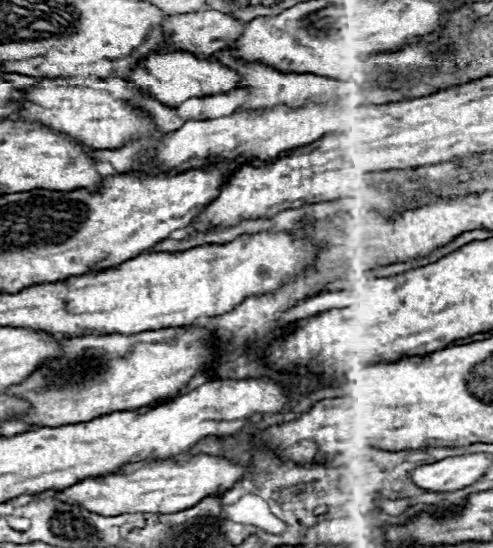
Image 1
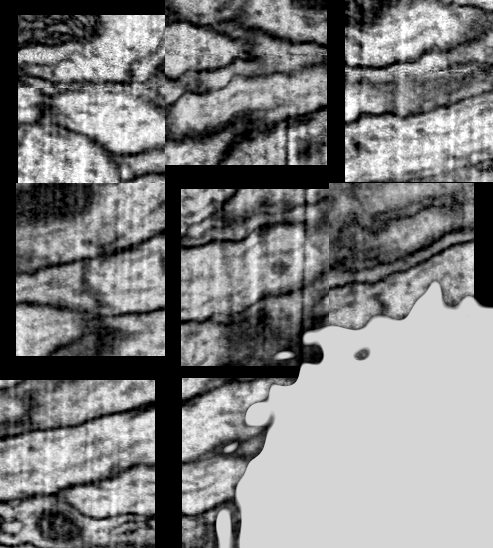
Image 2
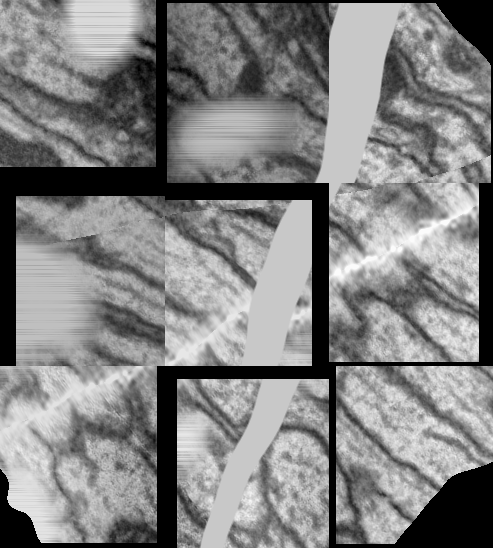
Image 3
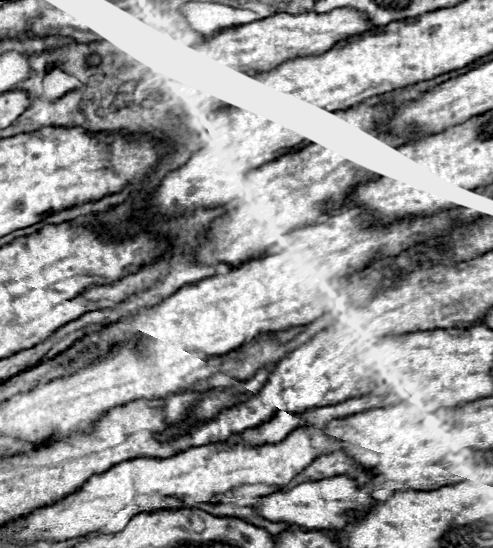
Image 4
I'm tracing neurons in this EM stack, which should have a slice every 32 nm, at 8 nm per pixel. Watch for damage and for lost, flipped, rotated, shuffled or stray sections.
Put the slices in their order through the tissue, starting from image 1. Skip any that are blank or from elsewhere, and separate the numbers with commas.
1, 2, 4, 3

